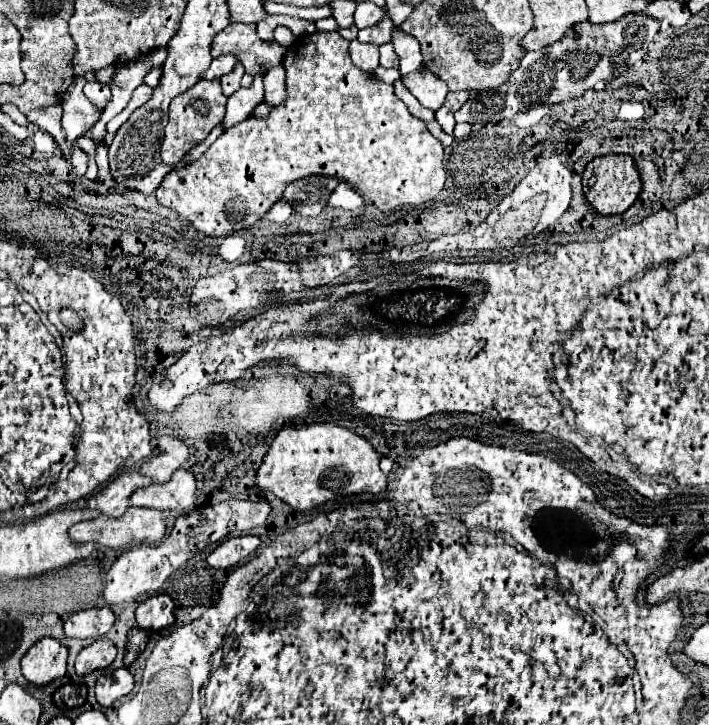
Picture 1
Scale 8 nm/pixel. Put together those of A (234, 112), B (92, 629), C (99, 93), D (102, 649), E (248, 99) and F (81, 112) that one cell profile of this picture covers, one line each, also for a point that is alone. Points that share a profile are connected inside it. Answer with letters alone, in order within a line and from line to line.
A E
B
C
D
F

